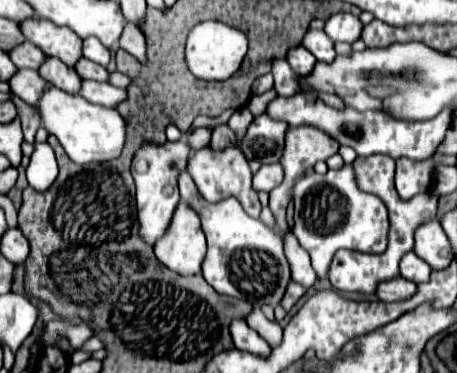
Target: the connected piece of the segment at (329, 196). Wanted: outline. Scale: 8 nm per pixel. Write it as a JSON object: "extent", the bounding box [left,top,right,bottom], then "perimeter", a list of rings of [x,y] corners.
{"extent":[293,165,387,277],"perimeter":[[[351,165],[329,169],[325,175],[307,173],[293,187],[295,215],[293,235],[309,253],[317,277],[327,277],[329,263],[337,249],[357,249],[363,253],[383,253],[387,247],[387,209],[379,197],[363,193],[355,185]]]}

